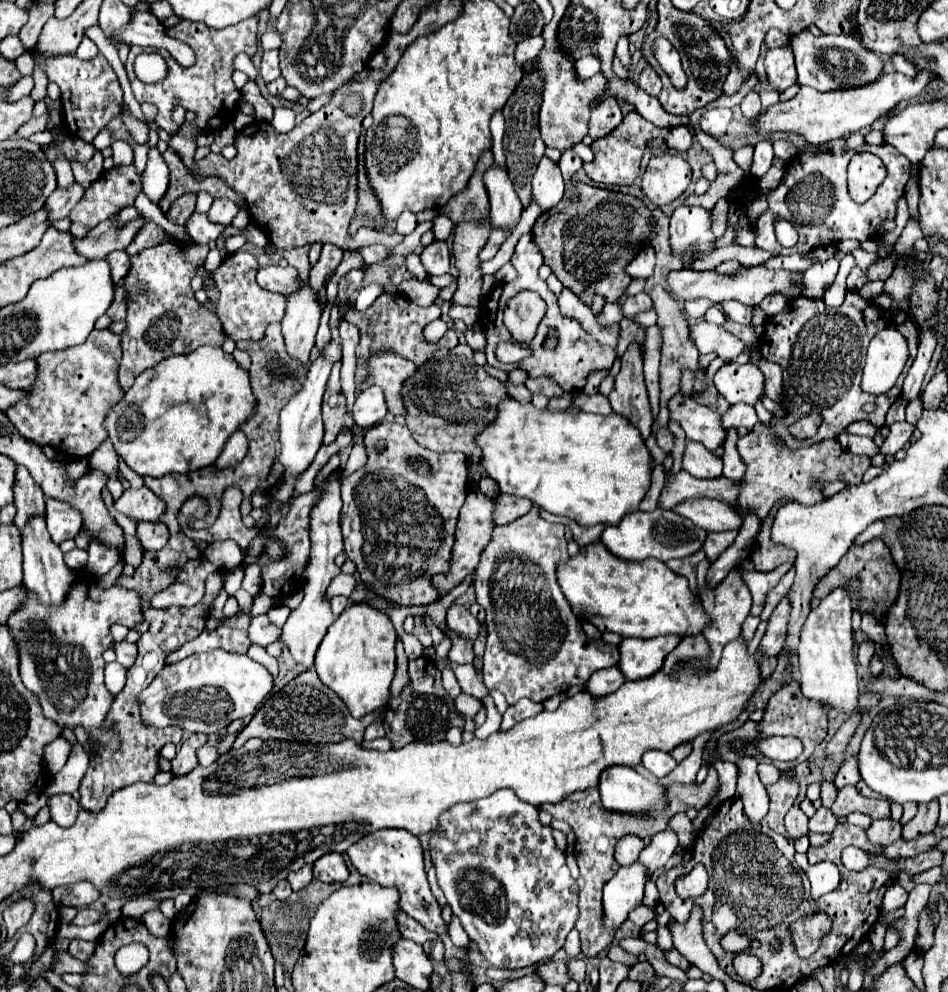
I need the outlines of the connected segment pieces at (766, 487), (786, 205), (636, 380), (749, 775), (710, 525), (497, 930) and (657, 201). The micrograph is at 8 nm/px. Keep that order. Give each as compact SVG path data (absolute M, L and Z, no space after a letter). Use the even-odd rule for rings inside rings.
M757 423L753 431L749 431L745 437L739 437L737 451L741 461L745 463L747 471L741 481L739 489L739 505L747 511L759 511L759 517L763 519L773 503L777 499L795 499L801 505L815 505L823 499L823 493L819 491L821 483L843 479L847 485L859 485L863 473L867 471L869 457L859 457L849 451L841 451L841 445L837 439L827 439L823 443L813 443L809 447L801 447L799 451L787 451L785 447L779 447L775 443L775 437L767 431L765 423Z
M837 139L837 141L831 141L829 149L823 153L817 153L817 155L799 153L795 159L791 159L787 163L787 171L785 171L781 183L771 191L759 193L761 197L765 197L769 201L769 211L763 211L757 219L757 223L751 225L751 229L755 231L755 245L759 249L767 249L777 255L789 255L789 253L807 253L807 251L811 251L815 247L823 247L823 245L837 245L841 239L867 241L867 239L875 239L881 233L881 227L879 227L881 221L895 217L897 199L903 195L905 183L911 173L911 161L903 159L903 155L899 155L899 151L895 151L893 147L887 147L887 145L869 147L869 151L885 163L887 177L879 185L875 195L867 203L859 205L847 193L847 165L849 165L849 159L853 157L853 151L843 153L841 151L843 145L845 145L845 141ZM775 215L781 215L795 225L795 229L799 233L799 241L795 247L785 249L777 243L777 237L773 231Z
M631 345L621 361L621 371L615 377L613 391L607 395L613 413L623 415L633 427L639 429L643 441L651 435L651 409L643 379L643 353L639 345Z
M743 755L735 761L737 769L739 769L739 777L737 777L737 797L743 801L745 805L745 815L751 819L761 819L767 815L769 809L769 799L767 799L767 791L757 775L757 765L759 761L751 755Z
M685 499L675 505L673 511L691 519L705 531L729 531L743 525L743 517L739 517L729 503L717 499Z
M511 789L469 803L449 807L441 817L429 841L431 861L437 873L437 885L447 897L447 905L461 921L469 939L481 955L499 969L523 969L553 957L575 927L577 883L565 865L565 853L555 847L551 827L539 821L539 809L523 803Z
M681 155L651 157L641 177L643 195L657 207L675 201L691 183L691 167Z

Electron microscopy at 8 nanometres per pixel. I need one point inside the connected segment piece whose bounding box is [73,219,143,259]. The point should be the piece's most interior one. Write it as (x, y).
(100, 241)

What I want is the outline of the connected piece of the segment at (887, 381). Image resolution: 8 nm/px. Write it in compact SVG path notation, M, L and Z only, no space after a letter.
M885 329L871 339L865 355L861 380L863 391L881 395L887 393L901 375L909 357L905 337L895 329Z

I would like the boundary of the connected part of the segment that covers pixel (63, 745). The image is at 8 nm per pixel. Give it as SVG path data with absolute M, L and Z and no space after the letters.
M59 737L59 739L51 741L45 747L45 765L47 765L47 771L51 775L55 775L57 771L63 769L63 765L67 763L69 751L71 751L71 745L69 745L69 741L65 737Z

